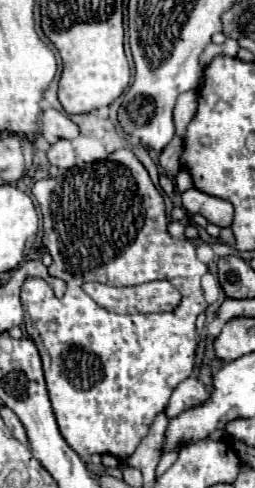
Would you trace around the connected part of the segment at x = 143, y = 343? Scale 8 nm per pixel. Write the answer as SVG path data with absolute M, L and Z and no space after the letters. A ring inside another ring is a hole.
M127 148L115 150L105 160L97 160L97 162L83 164L83 166L73 166L61 178L45 178L45 180L35 182L33 196L37 198L37 202L41 206L41 212L43 212L43 228L45 228L43 244L47 246L49 254L53 256L53 264L49 266L49 274L57 276L57 278L63 278L67 282L67 290L65 290L63 298L57 298L55 292L51 290L51 286L45 280L39 280L39 278L29 278L29 280L25 280L25 288L21 286L21 304L23 304L23 310L29 314L33 326L39 330L43 346L45 346L45 352L43 352L41 360L43 360L43 372L45 372L47 392L49 392L49 398L51 398L51 408L53 408L59 432L63 434L63 440L83 460L87 460L93 454L111 454L117 460L125 460L125 458L129 458L135 452L135 448L139 446L139 442L145 438L145 434L149 432L149 426L153 424L155 416L165 410L165 406L169 402L169 396L177 388L177 384L193 374L193 368L195 368L195 348L197 348L195 320L209 306L205 302L205 296L203 296L203 290L201 290L201 284L199 284L201 276L207 272L207 266L197 260L195 246L193 246L191 240L187 240L187 238L173 238L167 232L167 214L165 214L163 196L157 190L157 186L151 182L149 172L145 170L145 166ZM87 280L101 282L101 284L107 284L107 286L119 286L119 288L123 288L123 286L137 286L137 284L145 284L145 282L151 282L151 280L169 280L181 292L183 300L181 300L181 304L173 312L167 312L167 314L115 314L115 312L109 312L103 306L99 306L91 296L87 296L81 290L81 284L87 282Z

